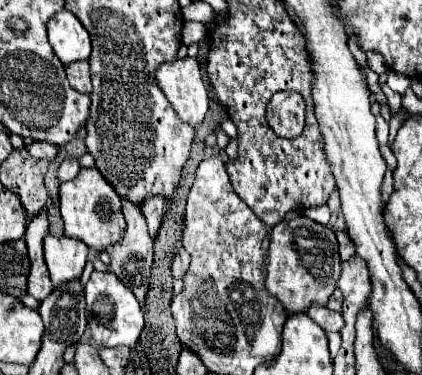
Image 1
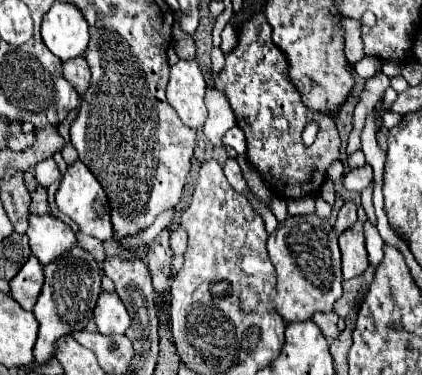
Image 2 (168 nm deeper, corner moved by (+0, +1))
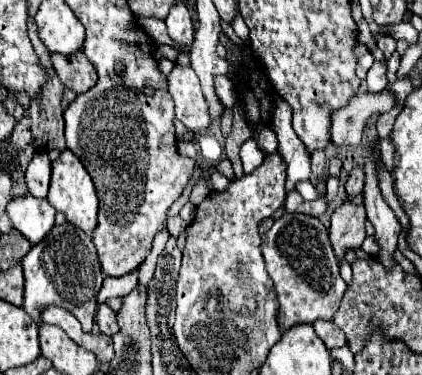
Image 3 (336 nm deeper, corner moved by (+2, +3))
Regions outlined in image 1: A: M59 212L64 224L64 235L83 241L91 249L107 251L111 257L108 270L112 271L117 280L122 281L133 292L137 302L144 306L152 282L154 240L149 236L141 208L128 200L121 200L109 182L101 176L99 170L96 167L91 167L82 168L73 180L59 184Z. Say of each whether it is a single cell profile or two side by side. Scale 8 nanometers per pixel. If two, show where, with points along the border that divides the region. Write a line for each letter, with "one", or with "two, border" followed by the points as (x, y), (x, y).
A: two, border (122, 200), (121, 212), (125, 221), (123, 233), (115, 242), (112, 242), (103, 250)

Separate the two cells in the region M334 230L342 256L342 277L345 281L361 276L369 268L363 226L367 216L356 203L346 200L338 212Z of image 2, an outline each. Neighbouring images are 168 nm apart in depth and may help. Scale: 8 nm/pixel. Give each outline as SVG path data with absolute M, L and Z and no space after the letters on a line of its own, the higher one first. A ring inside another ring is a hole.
M351 199L346 200L345 203L343 203L342 208L338 212L339 215L337 215L337 223L334 225L334 230L336 230L337 235L349 231L349 229L355 225L358 220L357 212L358 207Z
M358 208L358 220L349 231L338 235L338 244L342 256L342 277L345 281L361 276L369 268L363 226L367 216L365 210Z

